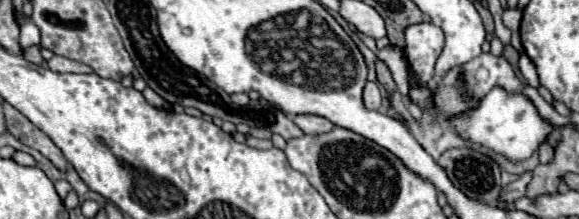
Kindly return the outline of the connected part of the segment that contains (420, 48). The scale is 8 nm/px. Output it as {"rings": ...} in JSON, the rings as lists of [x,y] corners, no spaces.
{"rings":[[[411,24],[405,30],[405,56],[411,70],[417,74],[417,82],[431,82],[435,76],[435,62],[445,46],[445,34],[439,26]]]}

